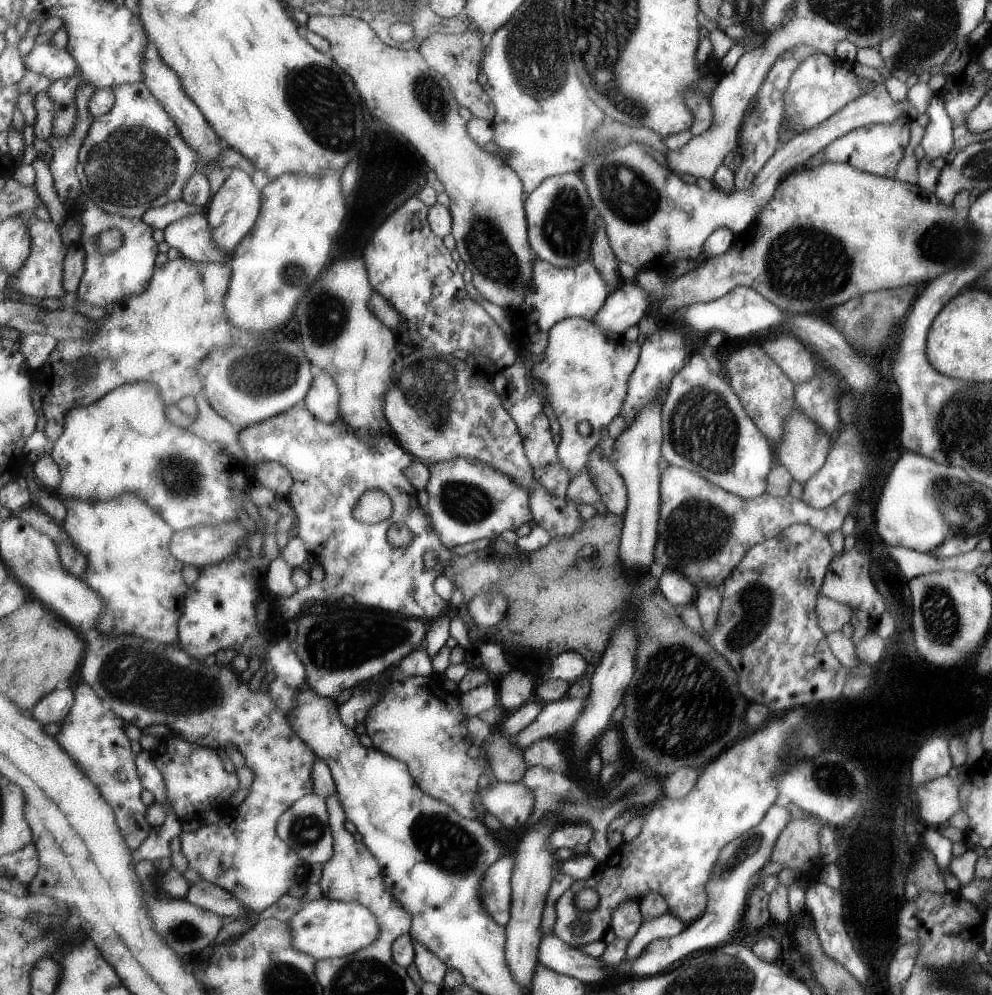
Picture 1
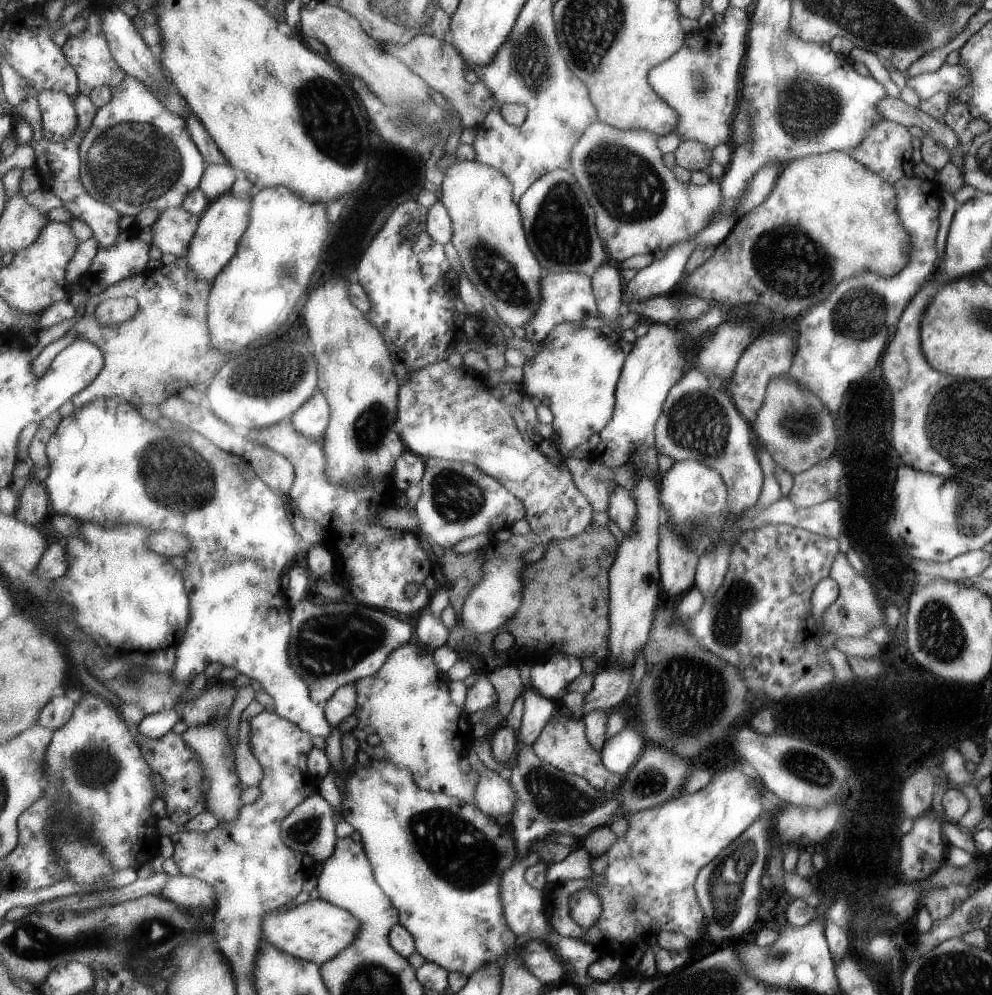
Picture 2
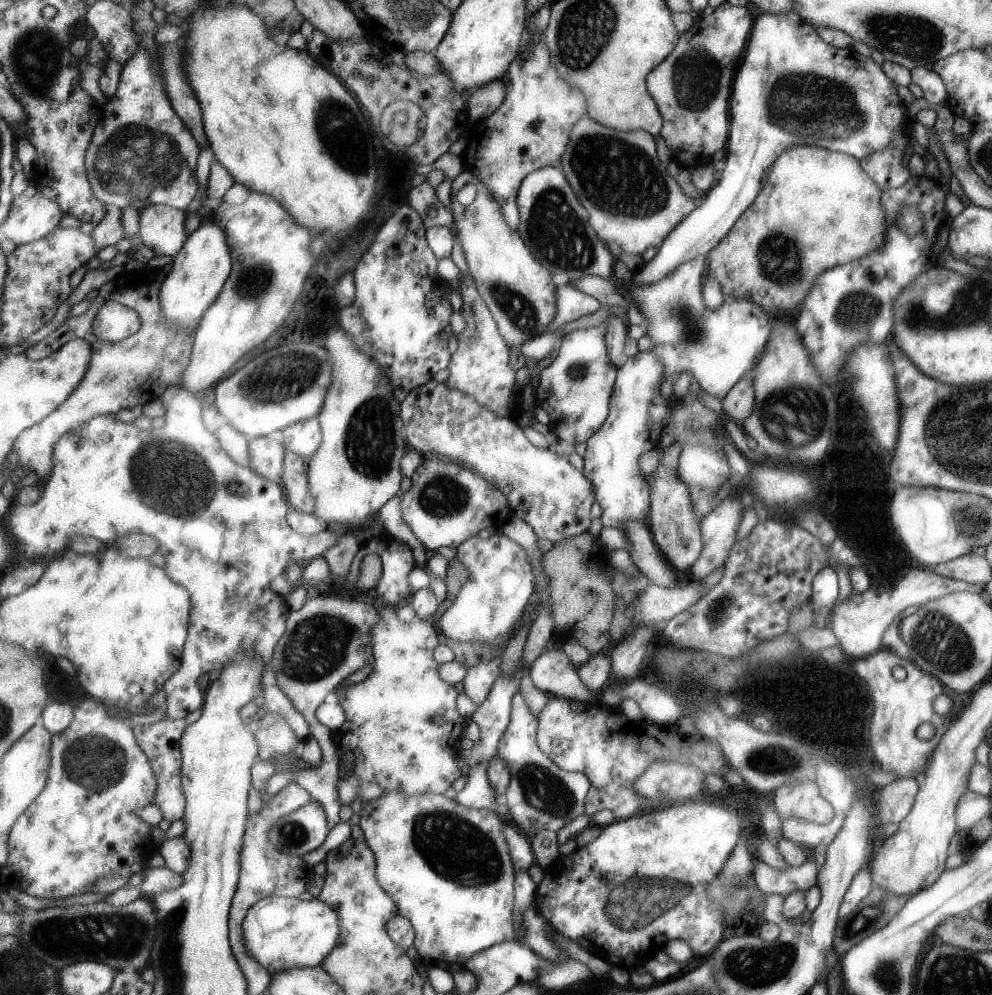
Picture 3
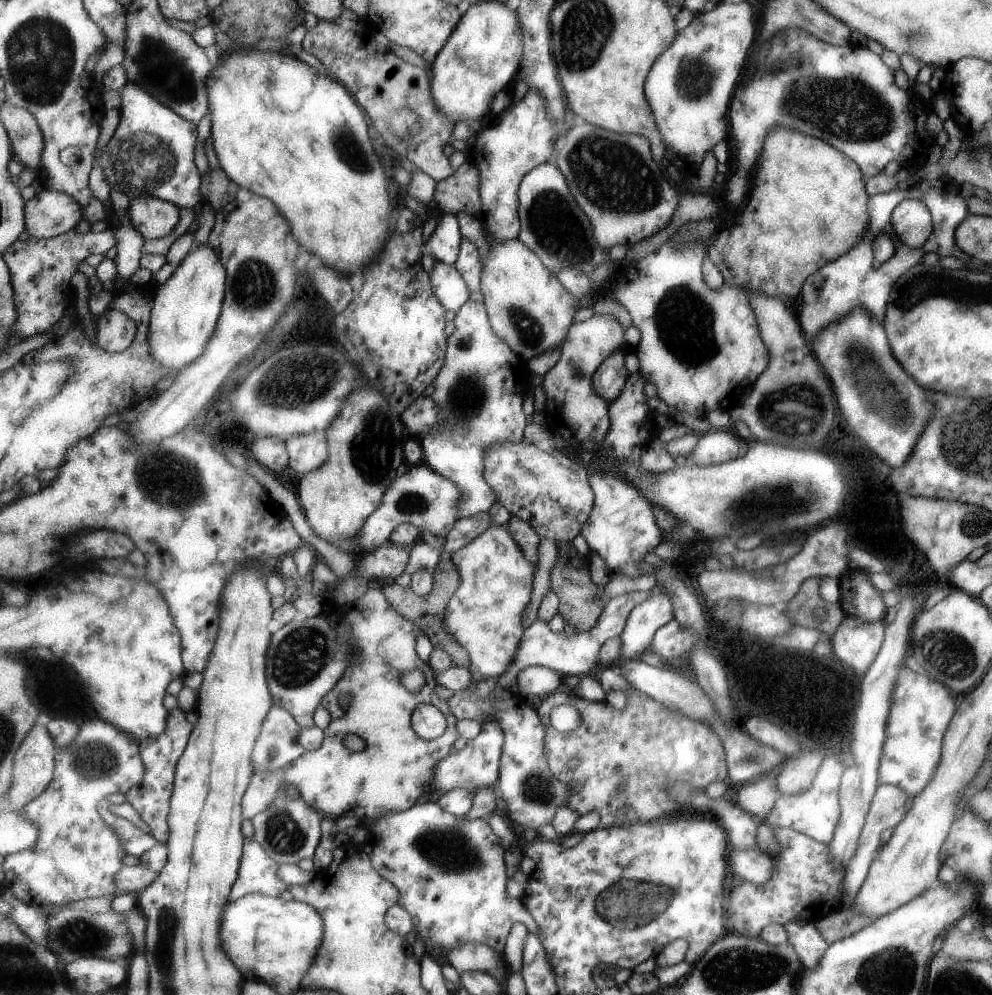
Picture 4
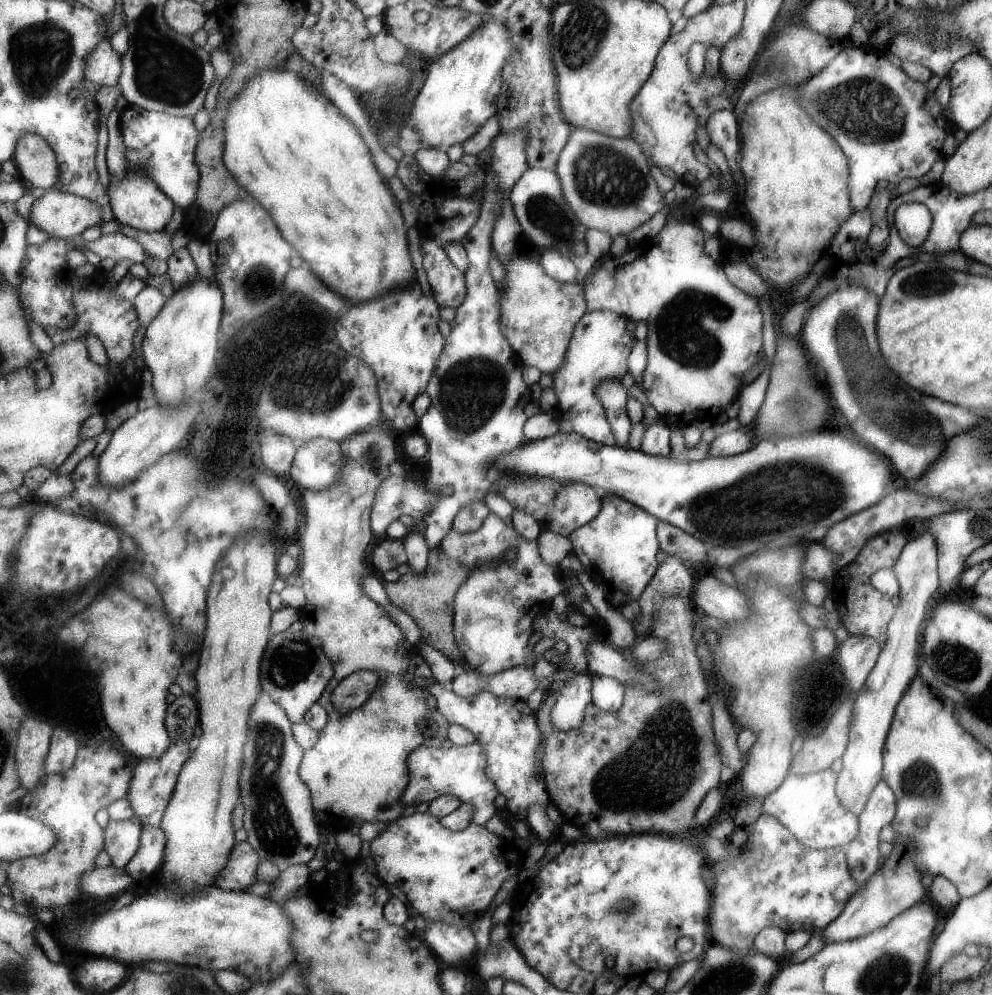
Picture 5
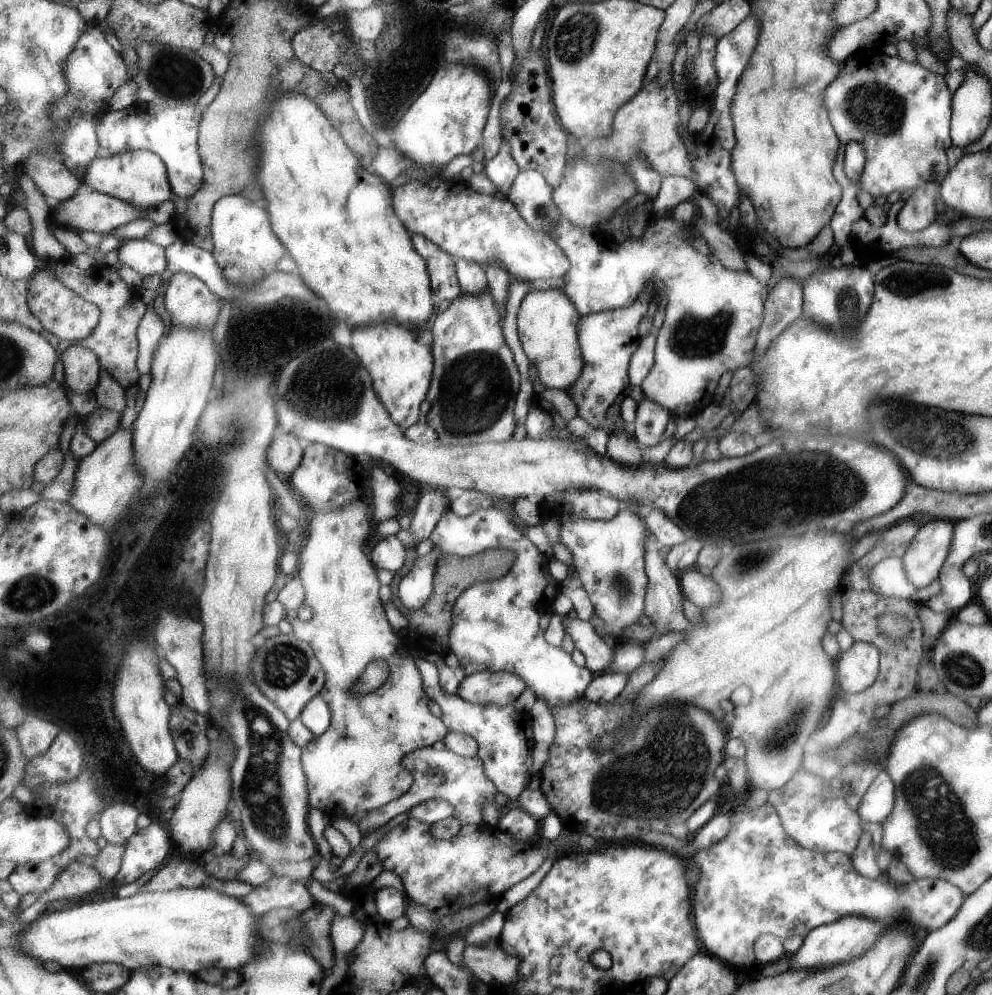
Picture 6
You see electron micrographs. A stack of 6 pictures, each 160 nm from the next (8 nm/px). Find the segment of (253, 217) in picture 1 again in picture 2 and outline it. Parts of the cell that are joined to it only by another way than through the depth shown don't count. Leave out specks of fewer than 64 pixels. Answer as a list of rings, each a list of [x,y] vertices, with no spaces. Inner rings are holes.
[[[229,189],[217,200],[210,201],[210,206],[201,215],[194,239],[191,240],[188,255],[185,257],[190,269],[198,279],[208,280],[213,286],[214,280],[222,274],[222,270],[234,258],[240,240],[249,226],[252,200],[251,195],[240,197]]]

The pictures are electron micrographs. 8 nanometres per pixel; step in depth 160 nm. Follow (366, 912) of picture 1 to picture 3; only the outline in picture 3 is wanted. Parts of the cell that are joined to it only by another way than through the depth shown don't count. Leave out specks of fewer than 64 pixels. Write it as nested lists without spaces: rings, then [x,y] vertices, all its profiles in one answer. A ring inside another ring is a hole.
[[[267,897],[254,904],[243,921],[244,941],[248,946],[252,957],[255,957],[274,977],[275,973],[286,971],[292,968],[316,967],[323,964],[323,961],[334,951],[335,945],[338,943],[341,934],[340,914],[330,904],[323,902],[321,899],[309,899],[308,901],[300,900],[299,897]]]

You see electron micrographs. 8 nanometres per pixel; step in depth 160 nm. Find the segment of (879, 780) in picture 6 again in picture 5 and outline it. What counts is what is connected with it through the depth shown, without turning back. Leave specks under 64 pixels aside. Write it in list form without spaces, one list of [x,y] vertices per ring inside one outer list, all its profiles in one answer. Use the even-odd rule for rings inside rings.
[[[885,781],[879,782],[874,790],[870,792],[866,806],[863,807],[863,810],[858,814],[858,833],[844,849],[846,863],[850,866],[850,875],[853,880],[860,885],[878,869],[879,863],[881,862],[879,851],[877,851],[879,830],[881,830],[885,824],[890,824],[894,819],[896,810],[896,798],[890,785],[885,784]]]

